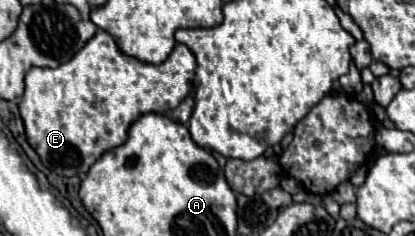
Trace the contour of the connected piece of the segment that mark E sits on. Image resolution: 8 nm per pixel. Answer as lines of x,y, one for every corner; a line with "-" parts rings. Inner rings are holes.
98,30
70,62
58,68
32,68
26,74
26,92
20,98
18,108
24,122
28,144
38,152
46,168
54,170
60,176
84,178
88,168
102,154
126,142
128,128
136,118
148,112
166,114
174,110
190,94
194,72
196,72
196,58
184,44
176,44
168,60
154,66
124,56
114,38
108,32

